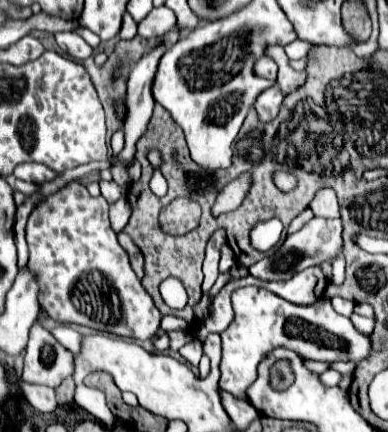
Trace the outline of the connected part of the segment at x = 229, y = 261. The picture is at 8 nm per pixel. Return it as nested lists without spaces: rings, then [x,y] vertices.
[[[228,244],[222,246],[222,258],[220,258],[220,272],[230,270],[236,264],[236,256]]]

